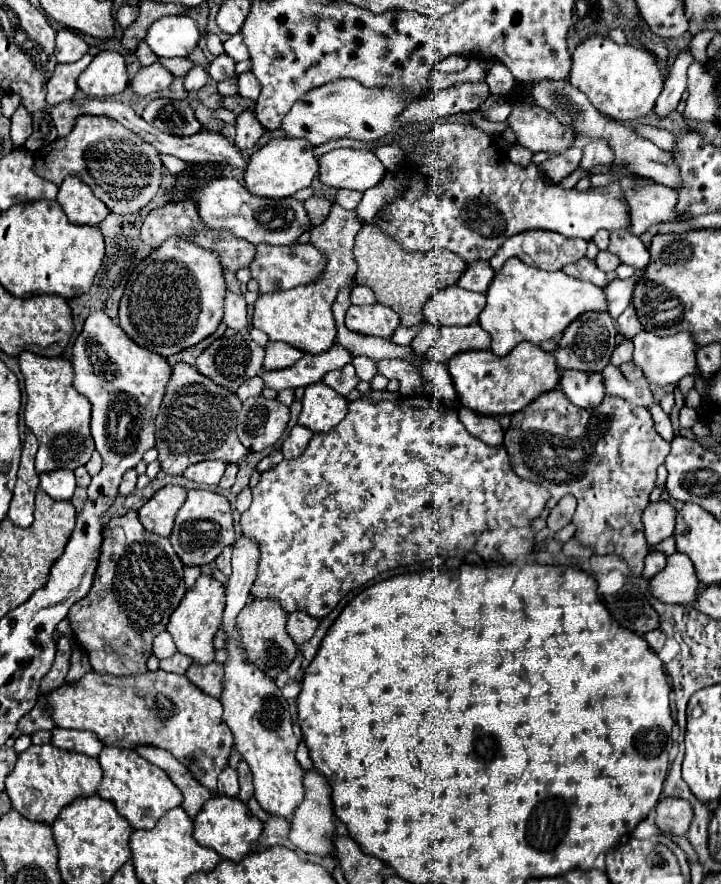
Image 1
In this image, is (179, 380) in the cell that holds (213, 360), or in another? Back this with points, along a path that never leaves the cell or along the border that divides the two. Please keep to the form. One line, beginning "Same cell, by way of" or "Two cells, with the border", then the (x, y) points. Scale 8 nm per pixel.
Two cells, with the border (195, 367), (200, 373), (206, 374), (206, 377), (213, 378), (216, 383), (235, 390)

